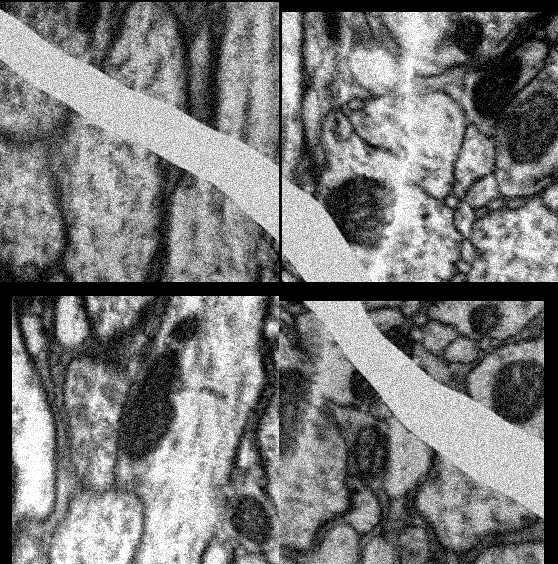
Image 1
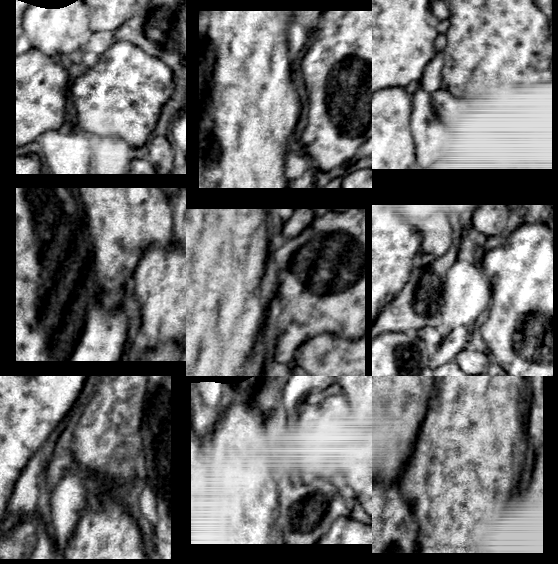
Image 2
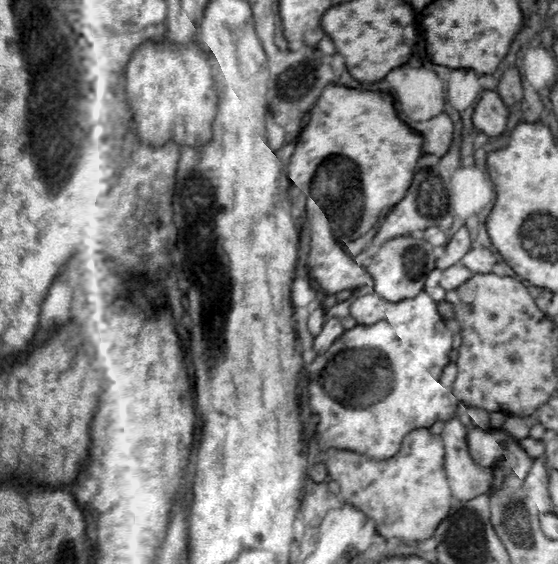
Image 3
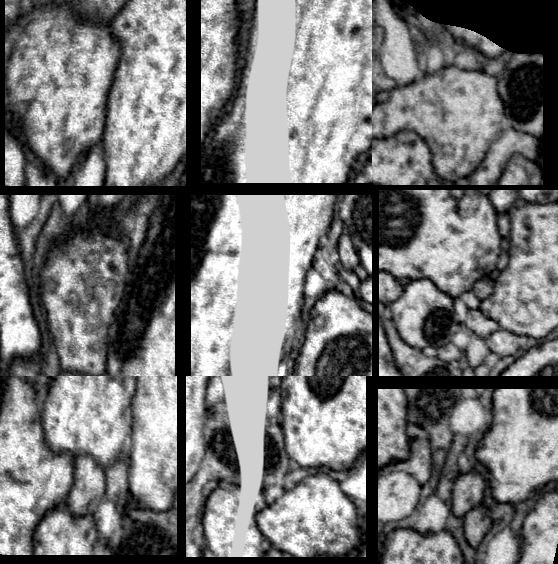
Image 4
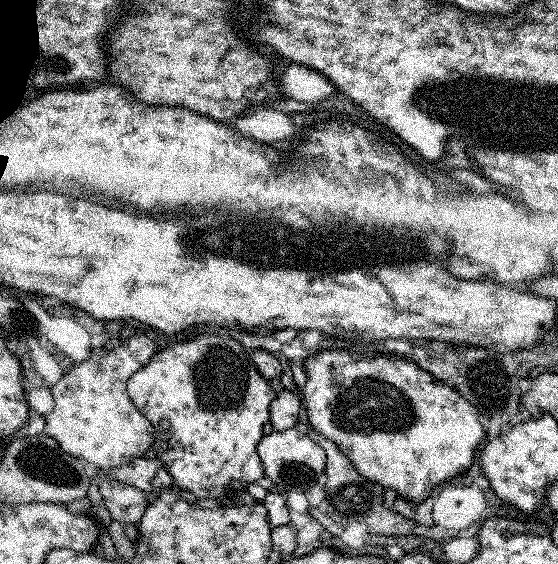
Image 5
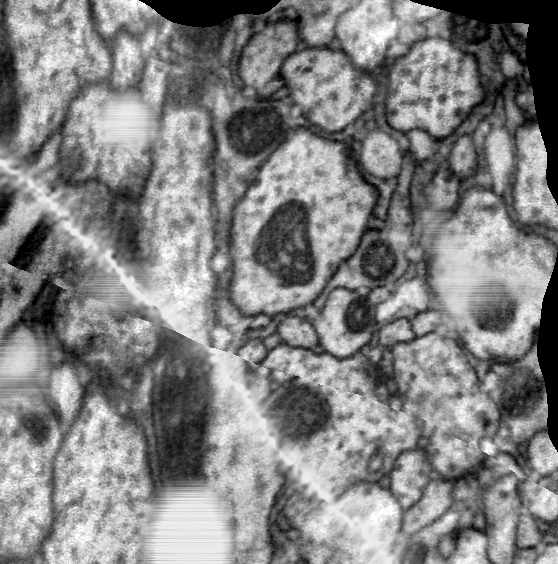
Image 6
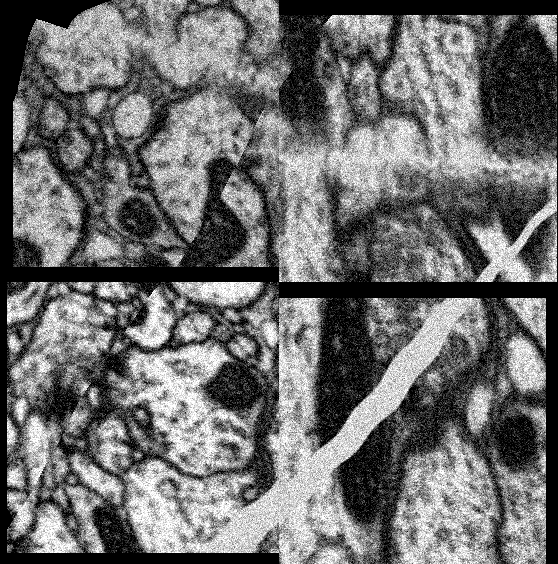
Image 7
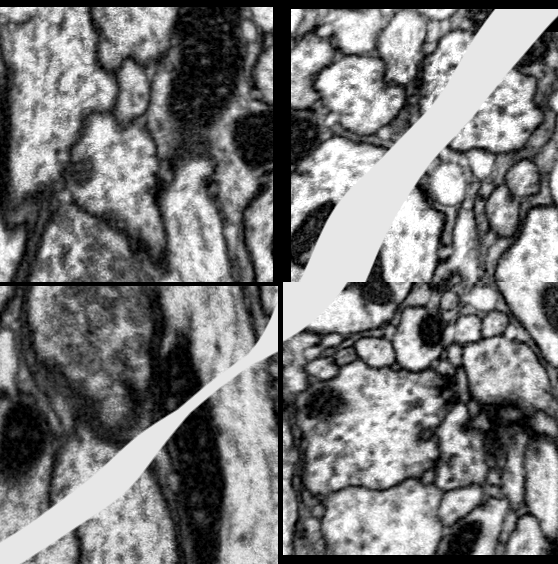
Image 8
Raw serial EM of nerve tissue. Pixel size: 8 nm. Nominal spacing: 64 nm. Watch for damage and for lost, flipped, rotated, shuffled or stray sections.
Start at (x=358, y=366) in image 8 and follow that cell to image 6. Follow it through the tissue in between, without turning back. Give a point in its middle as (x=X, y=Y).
(x=324, y=427)

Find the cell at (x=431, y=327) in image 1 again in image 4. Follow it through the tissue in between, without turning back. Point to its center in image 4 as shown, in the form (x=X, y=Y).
(x=483, y=326)

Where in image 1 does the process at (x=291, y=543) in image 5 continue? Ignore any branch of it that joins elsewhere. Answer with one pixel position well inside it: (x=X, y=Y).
(x=463, y=350)

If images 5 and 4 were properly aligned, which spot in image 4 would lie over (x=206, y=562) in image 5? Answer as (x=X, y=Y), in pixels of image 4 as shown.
(x=557, y=280)

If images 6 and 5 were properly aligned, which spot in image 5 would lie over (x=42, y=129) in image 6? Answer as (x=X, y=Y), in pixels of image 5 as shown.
(x=483, y=170)

